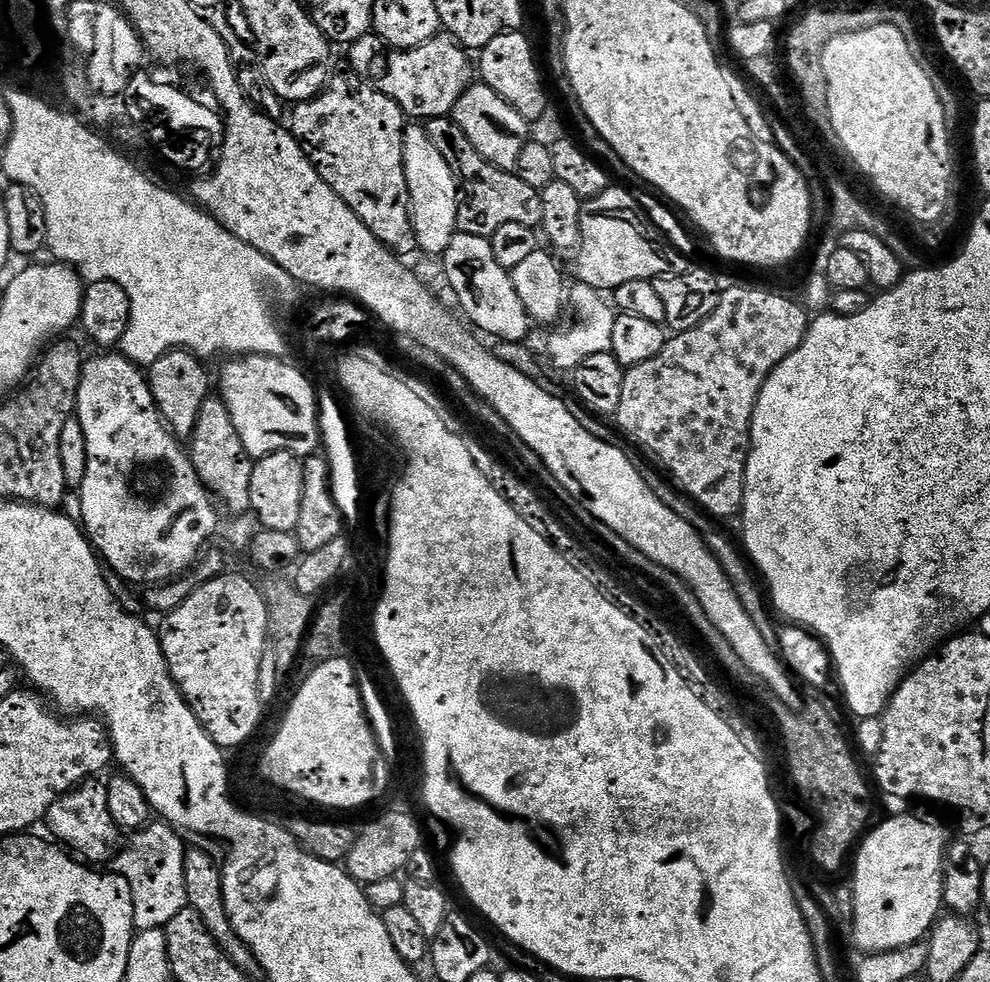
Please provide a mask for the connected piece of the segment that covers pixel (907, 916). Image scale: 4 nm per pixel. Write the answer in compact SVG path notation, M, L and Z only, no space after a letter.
M892 816L874 828L863 837L860 853L859 848L855 853L856 873L850 879L853 890L852 940L864 954L918 944L931 932L944 903L944 866L950 843L938 825L916 816Z

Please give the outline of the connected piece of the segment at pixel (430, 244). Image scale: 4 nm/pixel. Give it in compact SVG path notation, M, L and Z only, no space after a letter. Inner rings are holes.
M412 122L405 127L402 158L417 249L428 256L443 257L458 231L456 219L460 205L459 183L450 170L450 162L446 162L446 158L442 158L441 152L435 148L434 142L430 142L430 134L423 123Z

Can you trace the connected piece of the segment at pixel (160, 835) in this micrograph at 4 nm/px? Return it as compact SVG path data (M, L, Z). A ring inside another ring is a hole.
M152 822L131 833L132 841L117 855L114 868L126 878L134 902L134 922L139 931L163 929L183 908L189 907L186 886L185 837L167 822Z

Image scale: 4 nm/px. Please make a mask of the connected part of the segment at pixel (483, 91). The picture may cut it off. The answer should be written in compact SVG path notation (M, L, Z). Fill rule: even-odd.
M473 82L468 89L458 98L454 106L451 119L470 138L470 146L486 158L494 166L507 172L513 171L518 166L518 154L522 154L522 146L526 146L530 139L530 122L510 106L493 89L491 84Z

